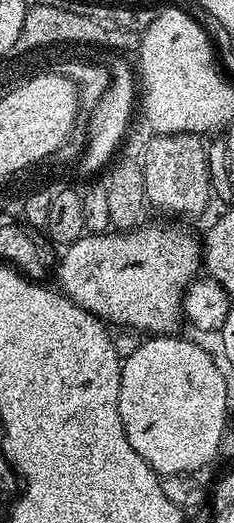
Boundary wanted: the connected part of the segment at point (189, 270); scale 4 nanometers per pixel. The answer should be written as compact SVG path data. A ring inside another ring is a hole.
M145 223L139 228L134 228L130 232L122 232L119 230L109 230L99 234L85 234L79 240L67 245L63 249L64 257L60 260L60 284L59 291L63 292L68 299L73 300L75 304L82 310L86 310L90 314L94 314L99 320L107 322L109 325L122 324L128 330L135 330L140 334L151 334L154 336L167 336L175 333L179 324L182 324L184 315L184 290L187 288L191 280L197 279L198 273L202 268L202 244L192 232L187 232L184 228L179 228L176 224L150 224Z

